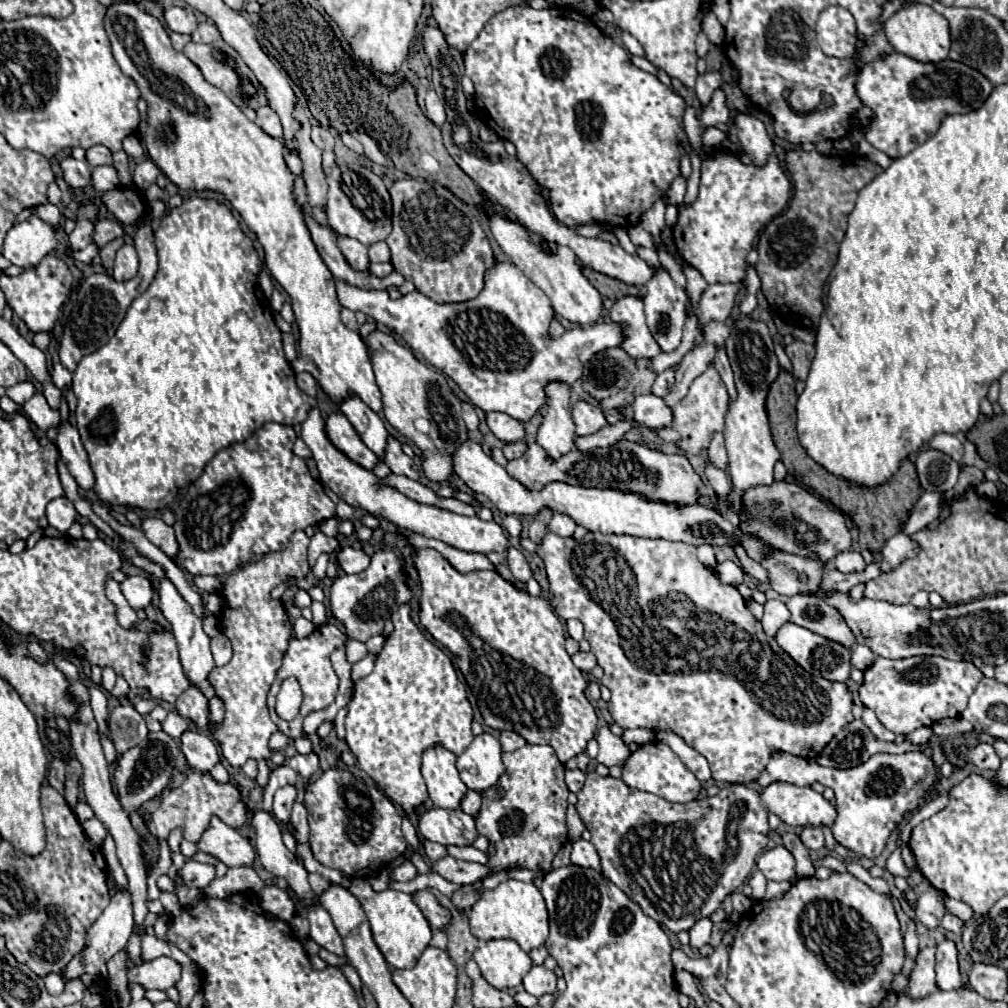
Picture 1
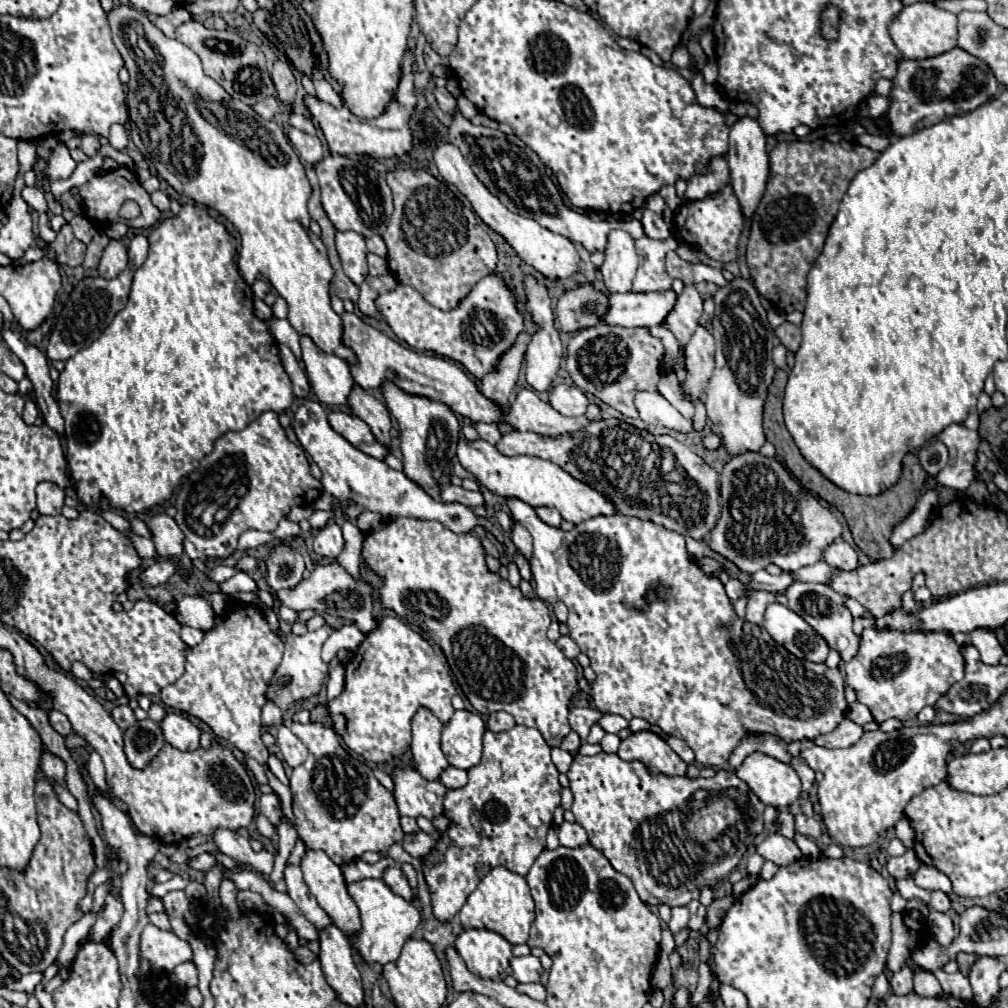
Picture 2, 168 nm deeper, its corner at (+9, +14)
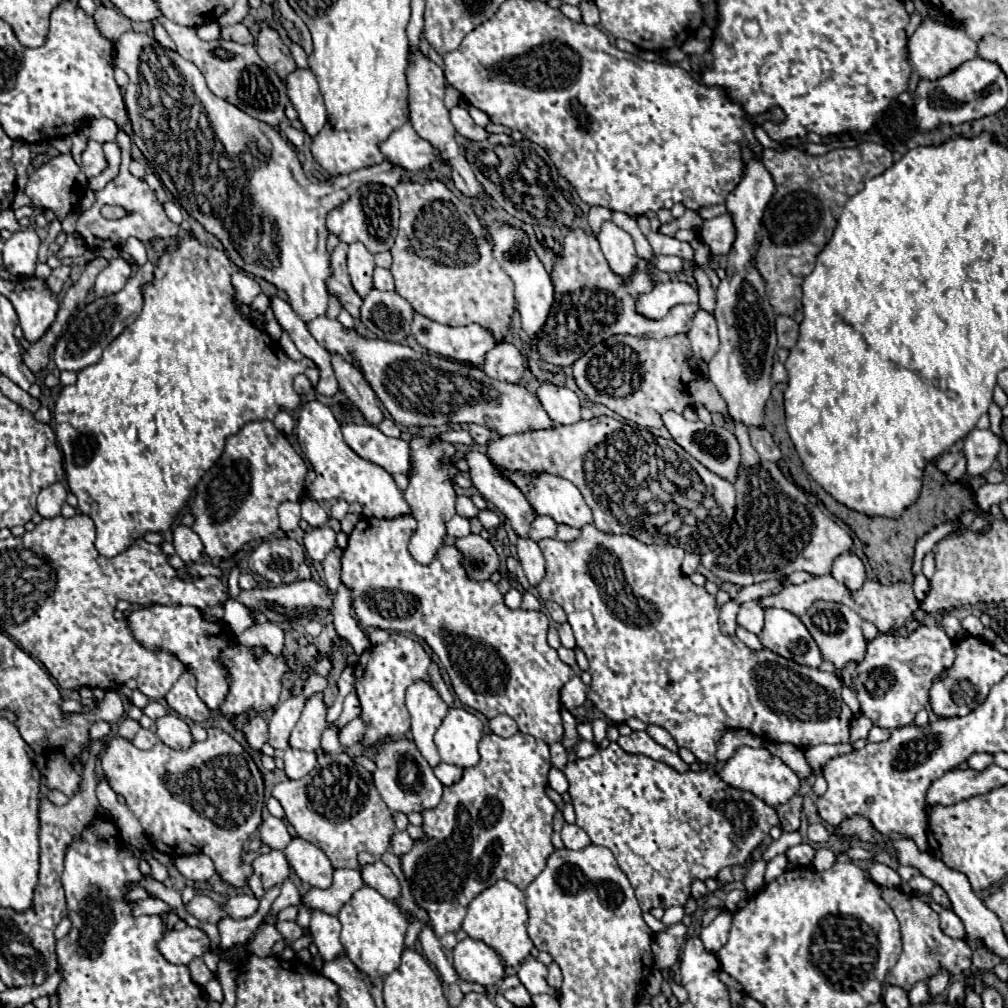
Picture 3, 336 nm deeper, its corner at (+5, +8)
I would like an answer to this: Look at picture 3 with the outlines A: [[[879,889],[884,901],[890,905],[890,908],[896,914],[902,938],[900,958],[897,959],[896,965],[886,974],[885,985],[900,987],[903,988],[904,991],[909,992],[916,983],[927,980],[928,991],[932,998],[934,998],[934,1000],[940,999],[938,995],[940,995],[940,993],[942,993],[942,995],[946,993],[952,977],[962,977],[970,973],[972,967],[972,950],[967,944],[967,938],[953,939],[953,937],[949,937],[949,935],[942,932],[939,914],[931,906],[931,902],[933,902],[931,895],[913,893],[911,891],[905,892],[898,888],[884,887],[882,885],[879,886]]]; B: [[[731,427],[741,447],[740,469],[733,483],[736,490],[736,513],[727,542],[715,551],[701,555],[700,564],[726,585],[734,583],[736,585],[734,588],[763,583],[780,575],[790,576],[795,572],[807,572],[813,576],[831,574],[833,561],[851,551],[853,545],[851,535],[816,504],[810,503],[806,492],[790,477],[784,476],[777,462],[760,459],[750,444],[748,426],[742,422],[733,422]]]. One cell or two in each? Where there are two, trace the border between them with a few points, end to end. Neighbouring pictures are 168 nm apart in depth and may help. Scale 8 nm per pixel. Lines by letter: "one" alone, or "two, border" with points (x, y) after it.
A: two, border (951, 978), (945, 970), (940, 970), (927, 980)
B: one

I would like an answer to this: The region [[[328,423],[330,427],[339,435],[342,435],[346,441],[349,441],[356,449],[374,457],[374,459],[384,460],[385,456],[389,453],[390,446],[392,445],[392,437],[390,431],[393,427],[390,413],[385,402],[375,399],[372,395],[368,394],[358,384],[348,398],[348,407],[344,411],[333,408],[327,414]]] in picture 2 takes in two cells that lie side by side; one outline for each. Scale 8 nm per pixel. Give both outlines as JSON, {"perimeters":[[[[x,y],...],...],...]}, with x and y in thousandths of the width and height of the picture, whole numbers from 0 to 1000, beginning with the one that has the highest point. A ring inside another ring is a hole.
{"perimeters":[[[[354,381],[345,395],[344,406],[367,424],[373,438],[387,445],[389,441],[387,428],[390,419],[382,399],[372,396]]],[[[330,405],[328,409],[325,409],[324,415],[327,424],[359,449],[376,456],[381,456],[386,449],[384,443],[373,438],[367,424],[359,416],[348,411],[345,406],[339,408]]]]}

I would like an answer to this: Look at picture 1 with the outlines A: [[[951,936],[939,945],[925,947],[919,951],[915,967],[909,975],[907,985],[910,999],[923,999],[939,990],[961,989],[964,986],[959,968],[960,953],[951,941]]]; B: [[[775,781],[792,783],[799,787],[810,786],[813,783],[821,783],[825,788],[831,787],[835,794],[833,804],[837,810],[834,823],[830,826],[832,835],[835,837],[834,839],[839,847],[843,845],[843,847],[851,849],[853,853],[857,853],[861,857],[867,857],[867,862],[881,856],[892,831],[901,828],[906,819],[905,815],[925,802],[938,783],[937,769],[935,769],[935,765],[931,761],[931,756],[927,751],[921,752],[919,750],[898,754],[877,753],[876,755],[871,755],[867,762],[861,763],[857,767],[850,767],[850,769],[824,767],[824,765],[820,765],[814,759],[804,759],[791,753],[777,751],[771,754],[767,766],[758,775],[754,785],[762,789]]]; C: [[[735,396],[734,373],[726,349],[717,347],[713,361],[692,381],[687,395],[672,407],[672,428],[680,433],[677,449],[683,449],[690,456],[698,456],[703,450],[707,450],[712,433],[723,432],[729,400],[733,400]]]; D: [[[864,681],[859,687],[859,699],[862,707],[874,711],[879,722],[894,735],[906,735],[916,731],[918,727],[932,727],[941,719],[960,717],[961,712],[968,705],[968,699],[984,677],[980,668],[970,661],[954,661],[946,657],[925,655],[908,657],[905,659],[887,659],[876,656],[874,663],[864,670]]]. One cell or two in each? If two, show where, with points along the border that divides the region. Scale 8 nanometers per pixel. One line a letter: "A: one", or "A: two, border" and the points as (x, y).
A: two, border (936, 947), (935, 981), (940, 989)
B: one
C: two, border (712, 361), (718, 375), (726, 386), (730, 399)
D: one

